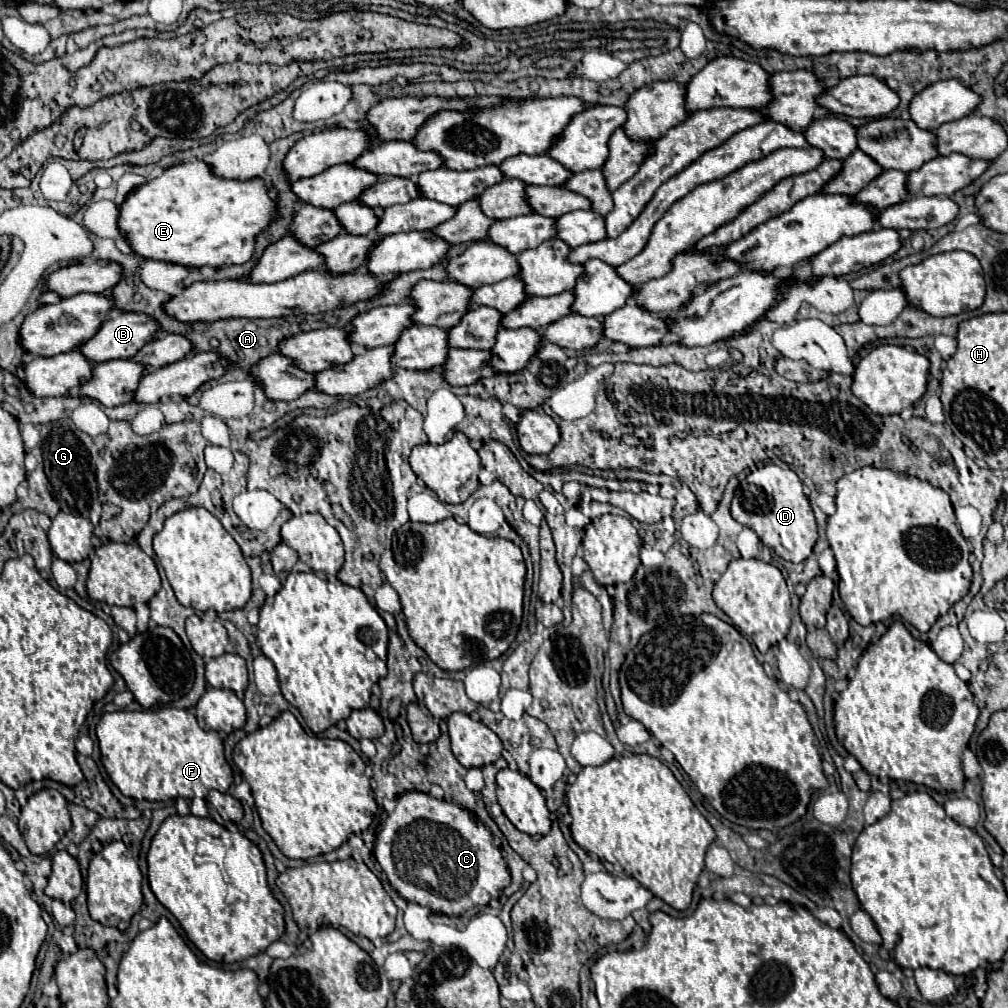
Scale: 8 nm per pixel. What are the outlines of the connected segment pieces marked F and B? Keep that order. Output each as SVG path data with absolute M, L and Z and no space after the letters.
M161 707L153 711L115 711L105 713L97 723L97 739L101 749L101 763L117 785L117 789L131 799L167 801L167 799L207 799L211 789L227 793L233 783L233 771L223 753L223 741L217 731L203 731L195 715L187 709Z
M111 311L111 317L101 323L97 335L89 343L77 347L89 363L101 363L111 359L129 359L145 343L149 343L157 331L157 323L141 313Z

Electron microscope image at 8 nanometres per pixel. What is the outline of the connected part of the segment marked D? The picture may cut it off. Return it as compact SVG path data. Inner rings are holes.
M765 465L763 469L747 475L735 491L731 515L741 525L751 527L767 547L791 563L805 561L817 543L817 523L813 509L807 495L803 493L801 479L791 469Z

